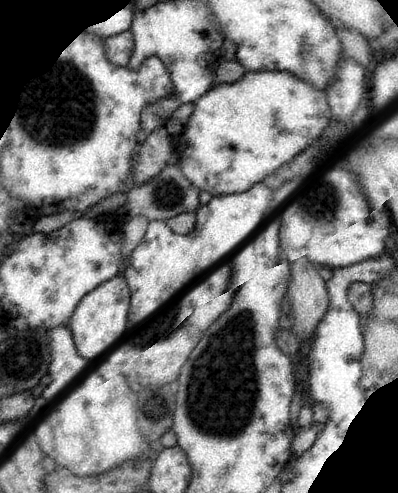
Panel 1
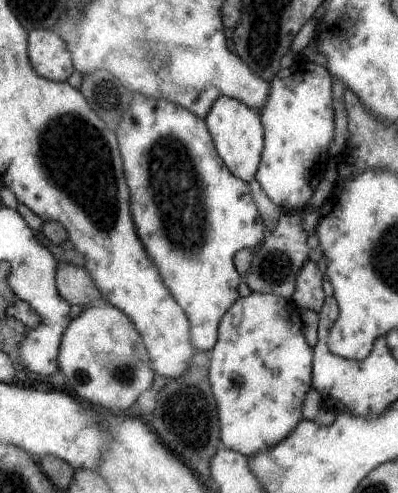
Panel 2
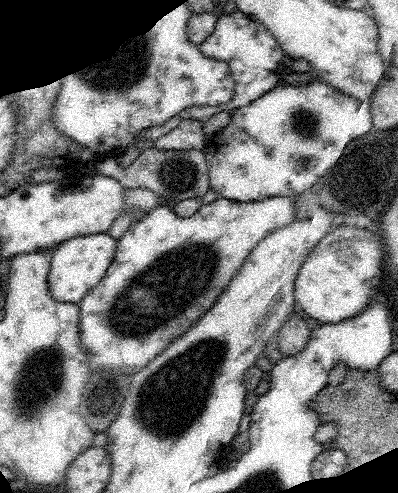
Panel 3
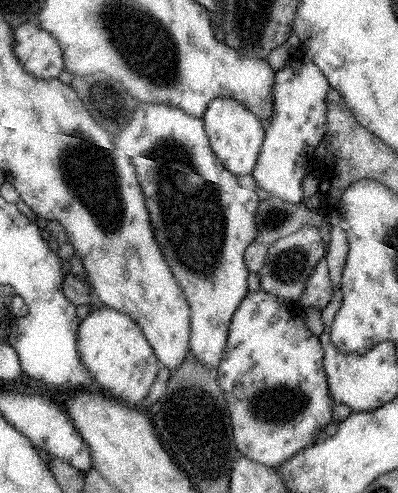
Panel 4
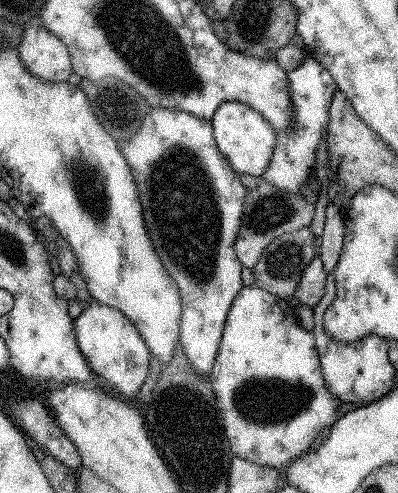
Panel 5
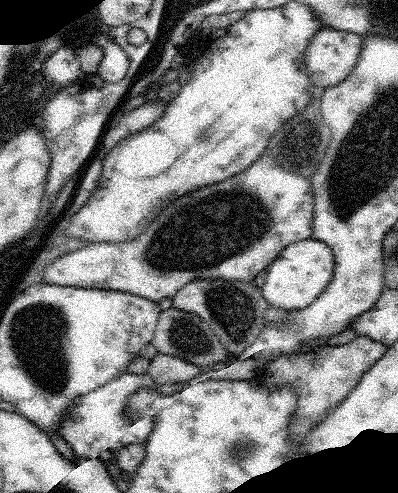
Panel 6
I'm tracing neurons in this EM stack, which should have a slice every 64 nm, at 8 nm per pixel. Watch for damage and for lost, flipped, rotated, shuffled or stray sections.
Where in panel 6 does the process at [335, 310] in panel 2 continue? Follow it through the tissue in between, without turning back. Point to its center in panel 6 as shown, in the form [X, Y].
[97, 427]

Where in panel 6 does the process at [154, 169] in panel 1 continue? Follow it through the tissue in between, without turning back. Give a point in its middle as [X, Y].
[165, 371]

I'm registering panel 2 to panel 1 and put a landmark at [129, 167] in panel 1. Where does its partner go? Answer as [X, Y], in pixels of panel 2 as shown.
[317, 262]

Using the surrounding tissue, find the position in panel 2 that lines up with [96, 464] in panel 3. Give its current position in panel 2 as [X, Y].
[53, 65]

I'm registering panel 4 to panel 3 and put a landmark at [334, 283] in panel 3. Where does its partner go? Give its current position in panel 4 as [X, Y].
[109, 349]

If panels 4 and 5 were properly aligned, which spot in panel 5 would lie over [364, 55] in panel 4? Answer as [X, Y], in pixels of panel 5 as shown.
[371, 58]

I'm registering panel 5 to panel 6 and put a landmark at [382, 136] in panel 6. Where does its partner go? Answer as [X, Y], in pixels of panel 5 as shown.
[128, 27]

